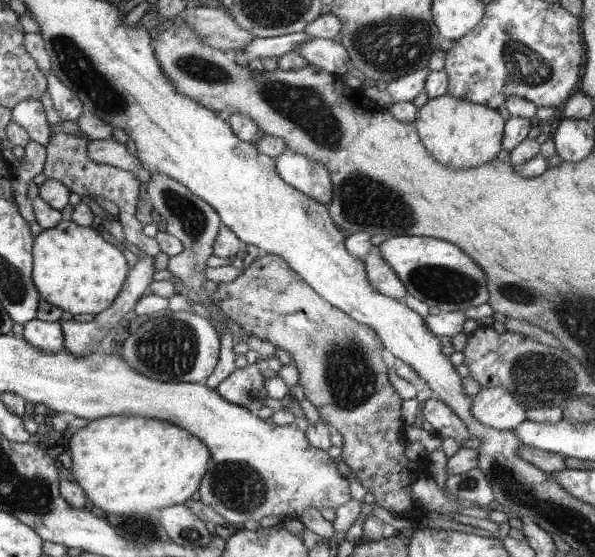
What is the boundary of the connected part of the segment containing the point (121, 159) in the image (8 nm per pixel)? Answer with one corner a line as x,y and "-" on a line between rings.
114,138
110,140
92,140
87,142
88,156
94,162
110,164
118,168
134,173
136,179
140,182
148,182
151,179
151,173
144,170
139,163
136,155
128,152
126,144
118,143

